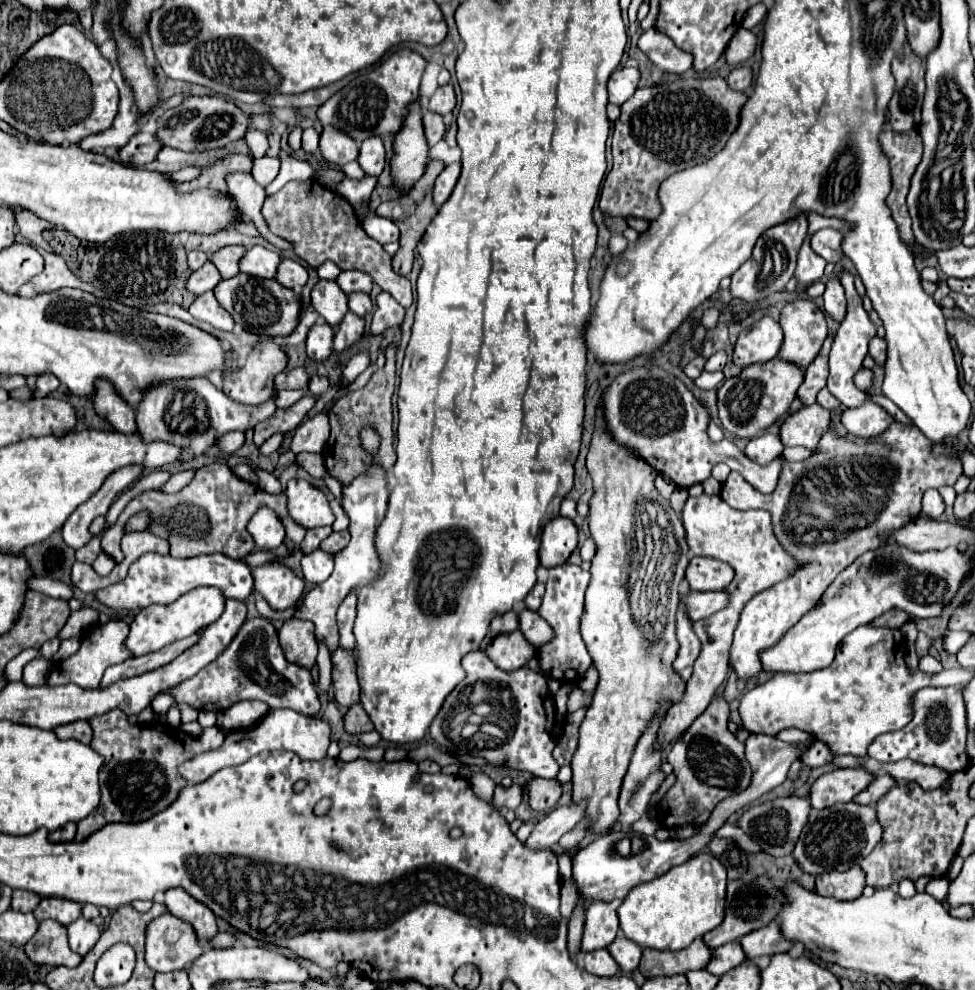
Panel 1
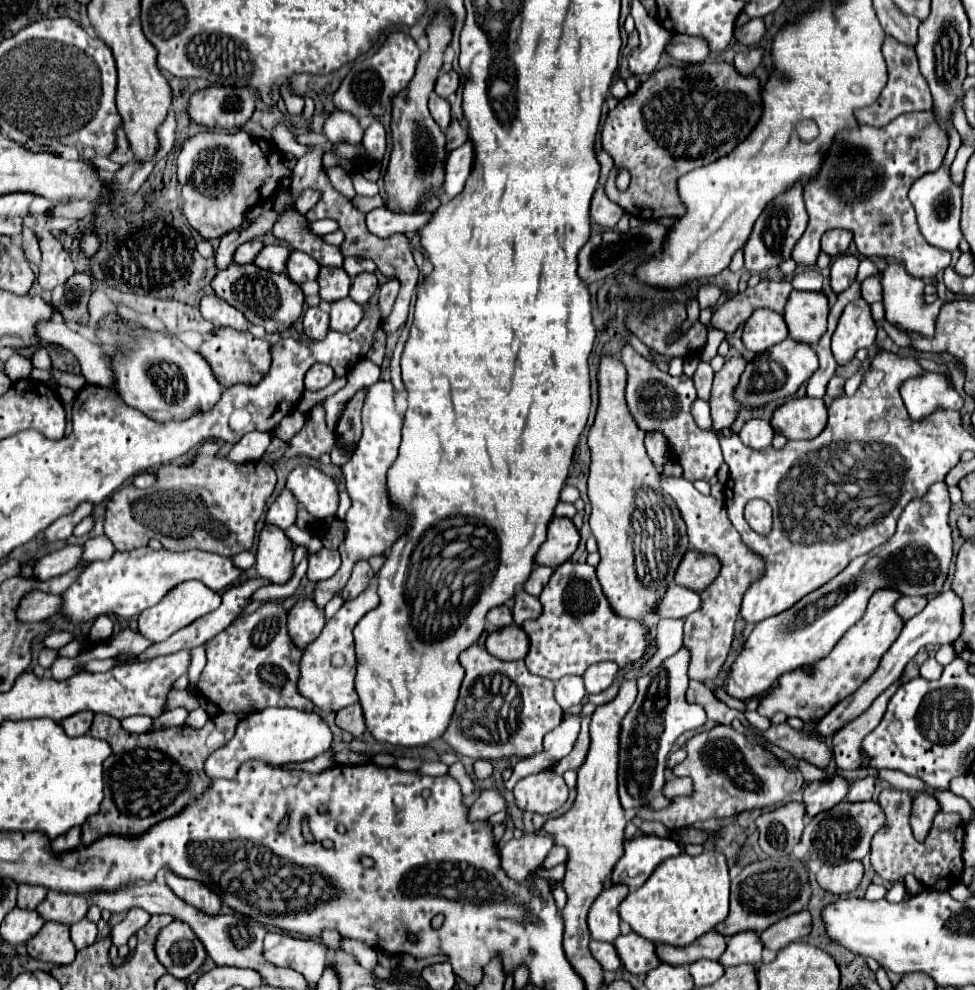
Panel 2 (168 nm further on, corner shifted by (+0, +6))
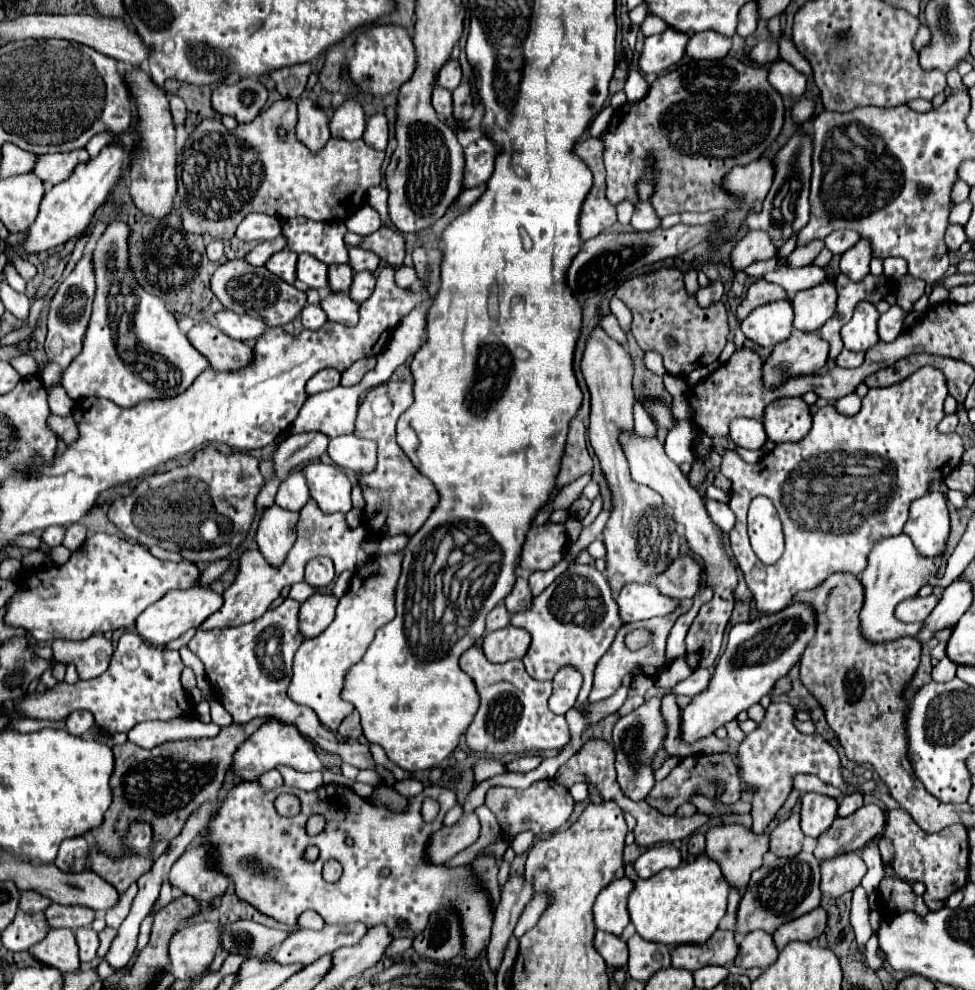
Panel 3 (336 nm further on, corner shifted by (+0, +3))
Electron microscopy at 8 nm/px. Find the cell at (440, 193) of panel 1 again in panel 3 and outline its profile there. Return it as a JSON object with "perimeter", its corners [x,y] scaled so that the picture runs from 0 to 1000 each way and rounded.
{"perimeter":[[[493,138],[491,142],[477,148],[477,171],[475,171],[475,191],[491,189],[497,185],[506,175],[506,163],[508,163],[508,146]]]}

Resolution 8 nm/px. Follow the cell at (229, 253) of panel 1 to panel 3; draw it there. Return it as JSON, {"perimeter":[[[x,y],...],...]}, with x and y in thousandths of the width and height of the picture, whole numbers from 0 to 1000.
{"perimeter":[[[286,237],[286,239],[282,239],[280,243],[270,243],[270,245],[266,245],[264,249],[259,249],[259,252],[251,258],[251,264],[253,264],[255,268],[270,270],[272,264],[274,264],[282,254],[288,254],[288,252],[292,252],[292,241]]]}

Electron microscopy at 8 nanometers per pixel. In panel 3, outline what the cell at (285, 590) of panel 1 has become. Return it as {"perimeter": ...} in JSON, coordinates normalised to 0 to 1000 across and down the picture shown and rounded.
{"perimeter":[[[284,510],[270,516],[262,544],[276,571],[286,573],[294,565],[305,544],[305,522],[307,518],[296,518]]]}

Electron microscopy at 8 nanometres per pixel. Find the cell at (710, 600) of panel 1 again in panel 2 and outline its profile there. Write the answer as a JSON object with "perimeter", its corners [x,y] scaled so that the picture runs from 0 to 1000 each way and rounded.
{"perimeter":[[[686,590],[682,602],[672,612],[672,620],[676,624],[705,624],[717,612],[719,612],[719,604],[715,598],[694,590]]]}

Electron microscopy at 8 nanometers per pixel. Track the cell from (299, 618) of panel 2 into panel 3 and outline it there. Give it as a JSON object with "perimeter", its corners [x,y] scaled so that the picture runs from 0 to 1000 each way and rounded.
{"perimeter":[[[323,599],[309,609],[307,615],[307,639],[311,645],[321,645],[329,641],[344,623],[346,605],[339,601]]]}

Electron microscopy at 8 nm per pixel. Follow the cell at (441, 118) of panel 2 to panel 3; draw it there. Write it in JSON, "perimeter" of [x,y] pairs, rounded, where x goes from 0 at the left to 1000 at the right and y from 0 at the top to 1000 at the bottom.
{"perimeter":[[[446,88],[444,90],[444,110],[452,120],[463,118],[463,92]]]}

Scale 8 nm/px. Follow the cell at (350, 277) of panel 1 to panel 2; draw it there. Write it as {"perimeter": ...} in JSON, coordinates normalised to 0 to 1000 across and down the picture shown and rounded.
{"perimeter":[[[358,259],[358,261],[354,261],[352,271],[354,271],[354,275],[356,275],[360,281],[364,281],[364,279],[370,277],[370,275],[385,275],[387,269],[385,269],[381,263],[366,261],[366,259]]]}

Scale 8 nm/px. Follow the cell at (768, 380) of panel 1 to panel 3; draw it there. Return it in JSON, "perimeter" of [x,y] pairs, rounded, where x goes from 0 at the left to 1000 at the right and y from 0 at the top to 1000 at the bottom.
{"perimeter":[[[813,334],[803,346],[797,346],[783,367],[783,389],[797,391],[813,381],[834,379],[848,367],[850,348],[838,336]]]}

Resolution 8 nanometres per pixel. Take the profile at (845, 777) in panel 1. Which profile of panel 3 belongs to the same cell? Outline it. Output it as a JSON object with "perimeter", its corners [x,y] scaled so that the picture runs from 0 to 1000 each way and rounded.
{"perimeter":[[[826,801],[822,805],[822,837],[830,845],[840,845],[858,825],[858,807],[842,801]]]}

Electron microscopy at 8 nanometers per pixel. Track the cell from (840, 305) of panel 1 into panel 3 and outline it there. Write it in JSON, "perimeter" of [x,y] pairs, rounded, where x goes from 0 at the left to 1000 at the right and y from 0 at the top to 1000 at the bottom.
{"perimeter":[[[883,241],[879,247],[875,247],[871,254],[867,254],[863,258],[861,272],[873,284],[883,284],[883,280],[887,280],[891,276],[891,264],[893,264],[891,243]]]}

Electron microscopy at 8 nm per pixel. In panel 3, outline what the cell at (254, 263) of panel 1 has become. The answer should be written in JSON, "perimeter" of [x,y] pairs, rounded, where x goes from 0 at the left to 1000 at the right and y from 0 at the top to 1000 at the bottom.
{"perimeter":[[[290,252],[290,254],[284,254],[280,256],[280,260],[276,260],[276,264],[272,266],[272,270],[288,280],[290,284],[296,284],[296,286],[303,286],[303,266],[305,266],[305,256],[296,254],[296,252]]]}

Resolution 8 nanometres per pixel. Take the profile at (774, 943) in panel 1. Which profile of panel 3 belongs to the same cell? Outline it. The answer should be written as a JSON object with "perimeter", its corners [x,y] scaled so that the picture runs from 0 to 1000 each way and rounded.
{"perimeter":[[[838,916],[836,920],[826,922],[826,926],[819,926],[819,928],[813,928],[813,930],[801,934],[801,938],[797,938],[797,942],[793,942],[795,957],[801,961],[809,951],[830,953],[844,942],[846,934],[848,934],[848,922],[846,922],[846,918]]]}

